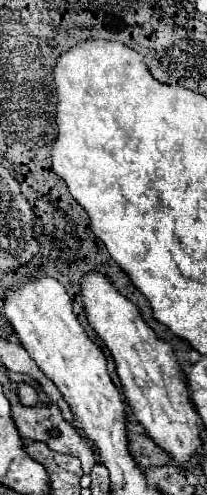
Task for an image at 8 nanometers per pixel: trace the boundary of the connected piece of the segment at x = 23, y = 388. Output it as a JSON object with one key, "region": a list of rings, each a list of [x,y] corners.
{"region":[[[19,383],[17,393],[19,393],[19,401],[21,401],[23,405],[33,407],[37,404],[38,393],[32,385],[28,383]]]}

